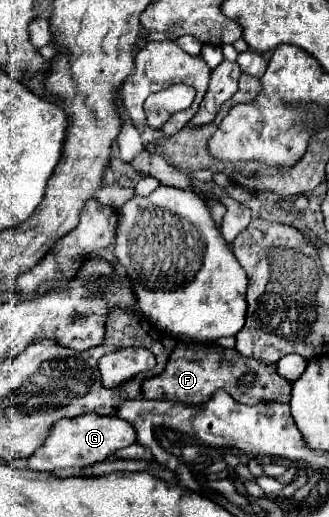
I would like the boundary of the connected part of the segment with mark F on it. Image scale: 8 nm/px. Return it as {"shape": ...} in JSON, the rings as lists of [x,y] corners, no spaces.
{"shape":[[[200,343],[200,361],[198,361],[198,349],[196,345],[178,345],[172,351],[172,357],[166,365],[166,369],[150,377],[142,383],[142,395],[146,399],[170,399],[170,401],[184,401],[188,405],[202,405],[210,399],[210,395],[216,389],[228,391],[236,401],[254,405],[262,399],[268,401],[290,401],[292,383],[278,375],[276,363],[264,363],[260,359],[242,359],[236,349],[222,349],[214,343]]]}

